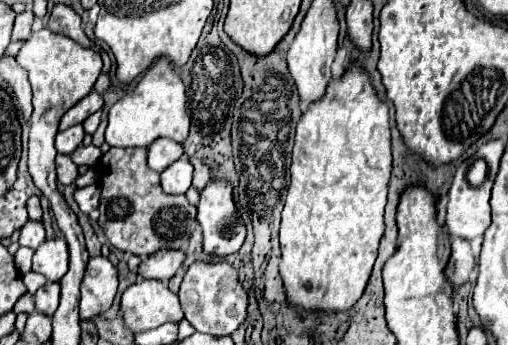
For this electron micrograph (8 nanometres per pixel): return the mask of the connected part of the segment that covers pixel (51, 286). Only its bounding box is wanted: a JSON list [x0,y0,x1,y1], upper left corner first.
[35,282,59,316]

